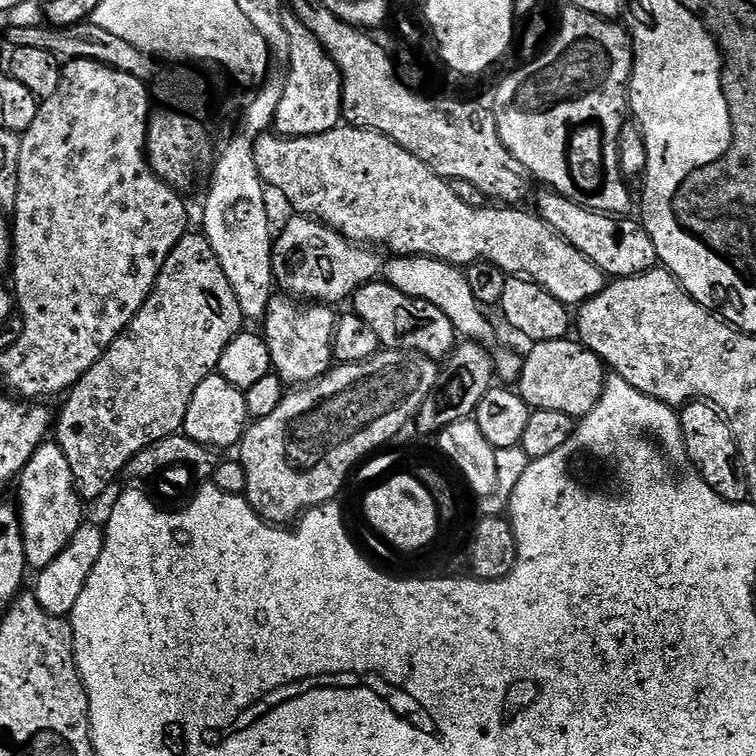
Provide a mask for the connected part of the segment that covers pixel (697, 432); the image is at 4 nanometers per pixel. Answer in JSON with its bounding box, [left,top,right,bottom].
[679,400,748,503]

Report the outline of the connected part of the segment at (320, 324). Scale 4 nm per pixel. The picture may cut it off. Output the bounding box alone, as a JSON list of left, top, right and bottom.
[262,295,337,386]

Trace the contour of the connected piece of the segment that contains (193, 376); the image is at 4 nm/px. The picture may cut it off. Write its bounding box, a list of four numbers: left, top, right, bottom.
[54,234,246,502]

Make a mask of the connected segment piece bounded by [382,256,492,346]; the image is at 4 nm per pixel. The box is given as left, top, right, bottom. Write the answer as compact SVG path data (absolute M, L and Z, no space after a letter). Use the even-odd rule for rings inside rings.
M396 256L385 263L382 276L387 283L402 290L402 294L438 306L438 310L442 310L442 314L450 318L457 337L468 342L491 345L492 324L484 317L485 309L475 300L465 273L457 265L429 256Z

